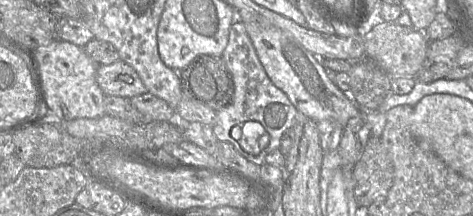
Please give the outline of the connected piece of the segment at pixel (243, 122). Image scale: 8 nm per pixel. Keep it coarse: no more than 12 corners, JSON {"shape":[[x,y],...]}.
{"shape":[[244,22],[222,58],[232,102],[213,133],[261,166],[297,109],[267,76]]}

